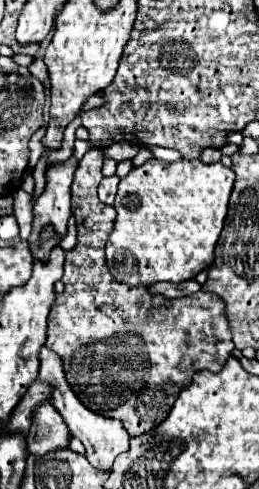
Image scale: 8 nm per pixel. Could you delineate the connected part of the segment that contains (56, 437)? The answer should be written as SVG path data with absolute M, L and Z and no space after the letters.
M43 404L35 416L33 426L27 434L27 448L33 456L43 456L57 448L67 448L71 440L71 430L55 410L53 404Z

